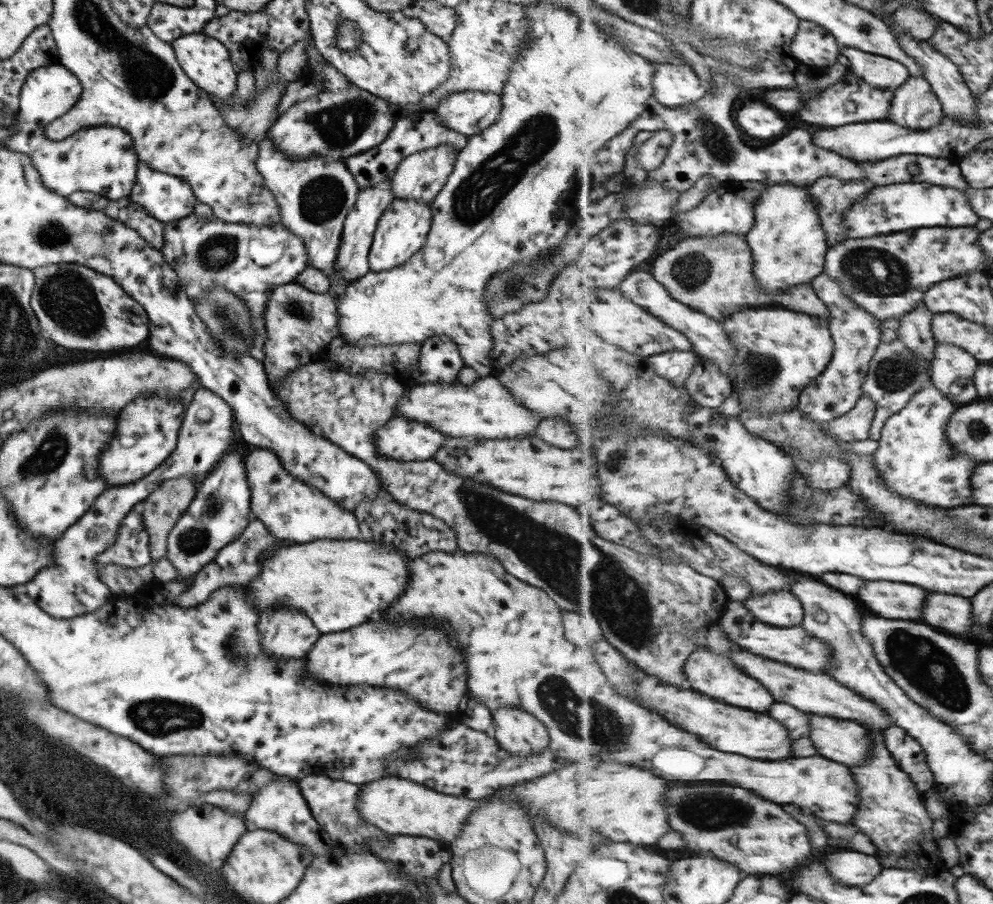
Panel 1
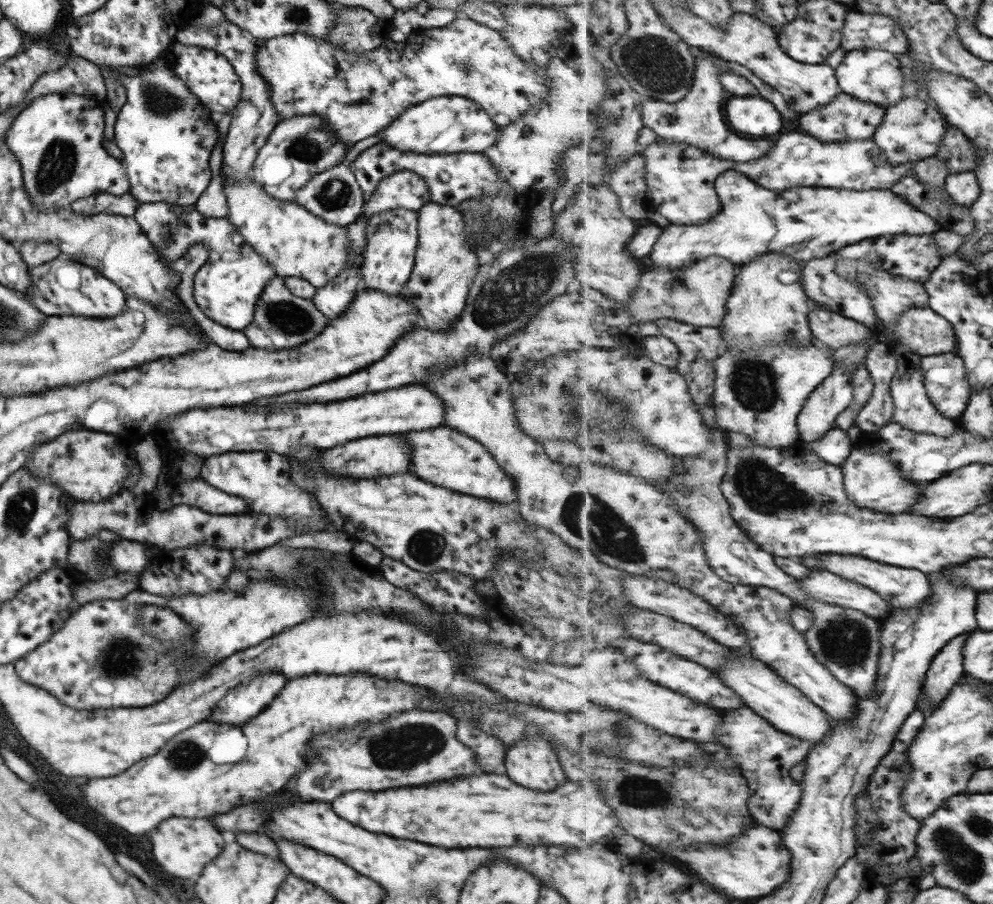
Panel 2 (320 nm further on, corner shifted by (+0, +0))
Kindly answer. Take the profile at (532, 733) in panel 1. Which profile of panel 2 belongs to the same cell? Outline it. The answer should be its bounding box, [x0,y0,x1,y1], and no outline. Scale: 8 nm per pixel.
[505,734,566,792]

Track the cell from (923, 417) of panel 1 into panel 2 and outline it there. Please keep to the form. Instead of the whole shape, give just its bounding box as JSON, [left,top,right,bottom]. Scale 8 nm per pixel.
[843,449,925,514]

